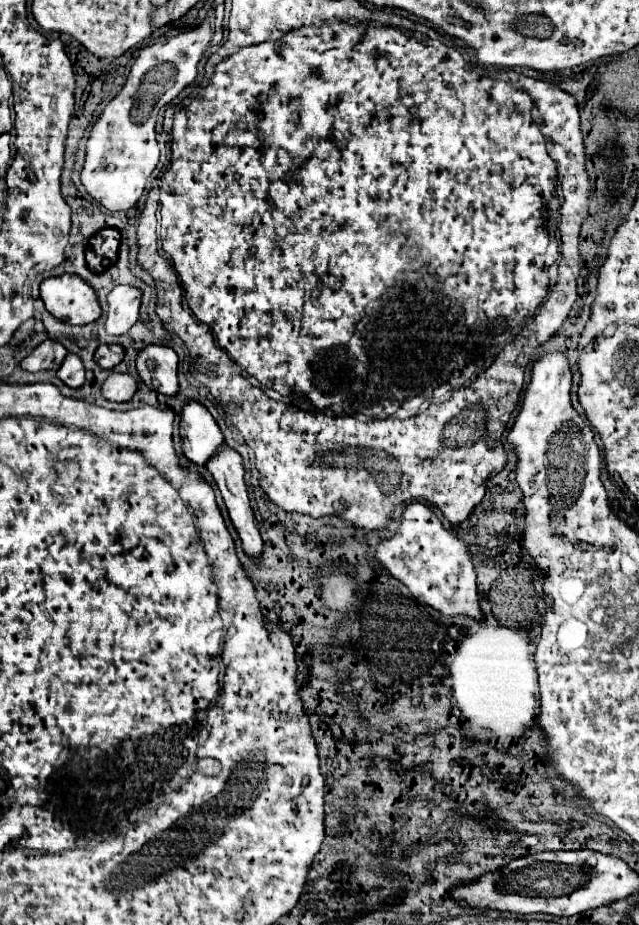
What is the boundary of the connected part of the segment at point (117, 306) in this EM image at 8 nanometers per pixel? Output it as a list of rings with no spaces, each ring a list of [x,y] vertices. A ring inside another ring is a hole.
[[[115,286],[109,292],[107,302],[109,302],[109,314],[107,314],[105,330],[111,336],[121,336],[139,318],[141,290],[133,286]]]

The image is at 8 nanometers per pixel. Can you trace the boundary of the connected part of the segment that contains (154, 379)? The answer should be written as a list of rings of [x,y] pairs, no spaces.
[[[147,346],[137,356],[141,380],[155,392],[175,396],[179,392],[177,354],[167,346]]]

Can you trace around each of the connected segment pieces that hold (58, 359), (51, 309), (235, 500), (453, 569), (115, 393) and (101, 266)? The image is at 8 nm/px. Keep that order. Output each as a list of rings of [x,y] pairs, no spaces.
[[[47,340],[39,344],[19,366],[27,372],[39,372],[39,370],[57,370],[67,356],[65,348],[59,342]]]
[[[75,274],[43,280],[41,300],[51,316],[71,326],[85,326],[101,316],[95,290]]]
[[[221,446],[219,452],[207,462],[207,470],[213,474],[219,490],[221,490],[221,496],[225,500],[225,506],[227,506],[227,512],[229,512],[229,518],[243,542],[243,550],[249,558],[253,558],[255,562],[259,562],[259,556],[263,554],[263,540],[261,540],[261,534],[259,534],[259,528],[255,526],[255,516],[253,516],[253,510],[251,510],[251,504],[249,504],[249,496],[247,496],[247,488],[245,488],[245,480],[243,480],[243,464],[241,464],[241,456],[239,452],[235,452],[233,448],[229,446]]]
[[[411,502],[403,510],[397,532],[377,544],[375,558],[383,570],[387,570],[391,578],[403,582],[419,602],[439,610],[443,616],[469,616],[473,620],[483,616],[469,546],[447,532],[429,506]]]
[[[111,374],[103,384],[103,396],[111,402],[129,402],[137,392],[137,380],[129,374]]]
[[[103,228],[95,236],[89,238],[85,260],[91,272],[101,274],[117,262],[119,240],[121,240],[121,234],[115,228]]]

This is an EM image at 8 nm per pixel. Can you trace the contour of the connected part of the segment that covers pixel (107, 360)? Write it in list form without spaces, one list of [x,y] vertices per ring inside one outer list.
[[[103,344],[95,350],[95,362],[105,368],[105,370],[111,370],[115,368],[121,360],[123,360],[123,346],[119,344]]]

